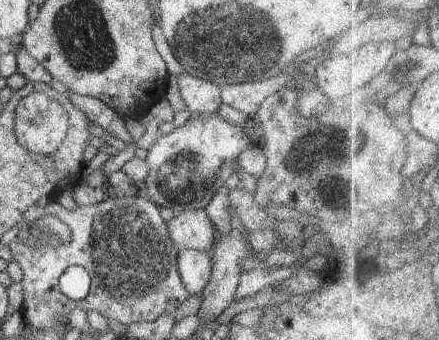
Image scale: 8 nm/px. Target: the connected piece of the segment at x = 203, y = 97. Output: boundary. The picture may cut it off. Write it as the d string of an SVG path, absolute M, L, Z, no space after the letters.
M186 73L178 79L178 88L184 104L192 114L218 112L221 90L217 83Z

